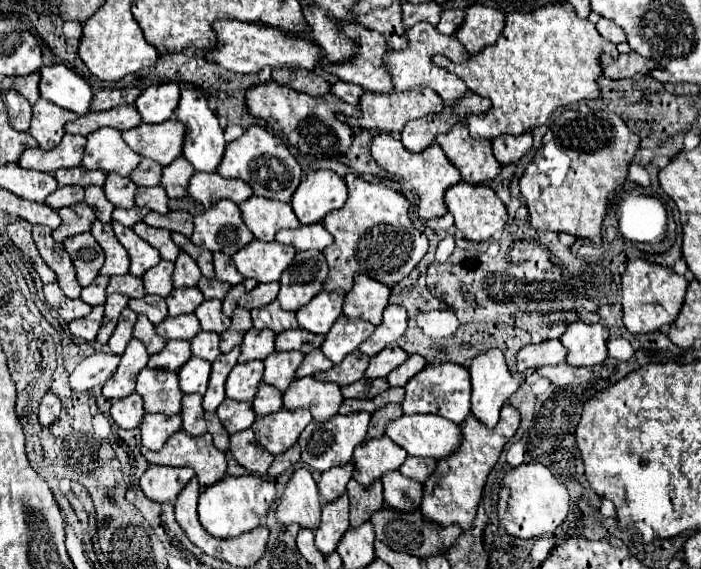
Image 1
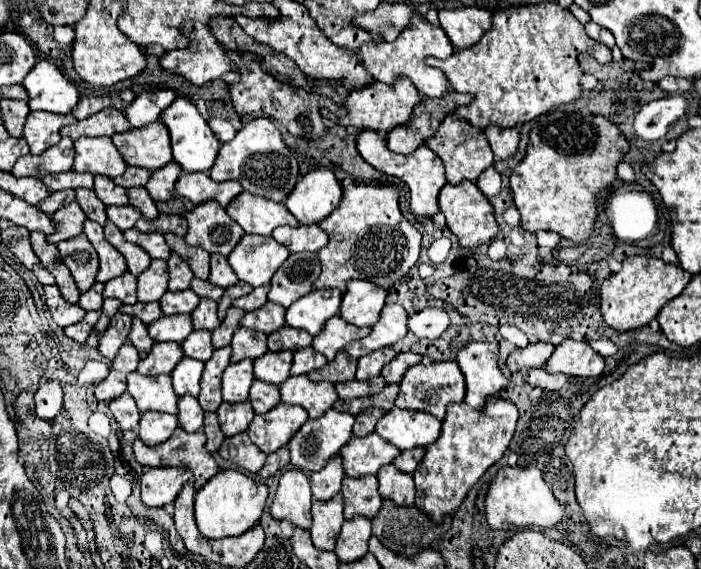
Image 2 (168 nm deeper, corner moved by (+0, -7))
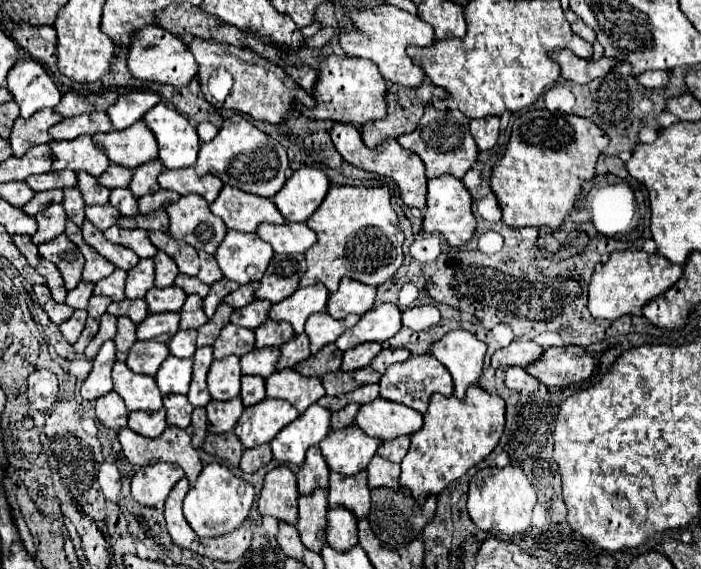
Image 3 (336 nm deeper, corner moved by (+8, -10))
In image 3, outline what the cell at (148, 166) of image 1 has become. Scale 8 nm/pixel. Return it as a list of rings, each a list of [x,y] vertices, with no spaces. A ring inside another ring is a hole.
[[[111,164],[97,180],[99,180],[101,186],[105,186],[109,190],[115,190],[115,188],[127,188],[129,182],[131,182],[131,176],[133,176],[133,172],[129,168]]]

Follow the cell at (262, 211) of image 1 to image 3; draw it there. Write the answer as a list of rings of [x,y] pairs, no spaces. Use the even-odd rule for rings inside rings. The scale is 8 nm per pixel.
[[[225,186],[219,198],[211,204],[211,212],[219,216],[227,228],[239,232],[255,232],[259,224],[283,224],[285,218],[269,198],[259,198],[255,194],[241,192],[237,188]]]

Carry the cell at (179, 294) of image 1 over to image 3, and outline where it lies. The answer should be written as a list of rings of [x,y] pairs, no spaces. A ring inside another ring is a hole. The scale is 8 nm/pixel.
[[[177,286],[171,288],[151,288],[145,296],[149,304],[151,314],[161,314],[161,312],[179,312],[187,294],[179,290]]]

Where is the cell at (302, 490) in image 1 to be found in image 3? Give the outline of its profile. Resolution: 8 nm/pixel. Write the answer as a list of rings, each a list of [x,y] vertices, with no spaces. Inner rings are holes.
[[[287,466],[273,468],[267,472],[261,498],[259,512],[263,516],[273,516],[279,522],[295,524],[297,522],[297,478]]]

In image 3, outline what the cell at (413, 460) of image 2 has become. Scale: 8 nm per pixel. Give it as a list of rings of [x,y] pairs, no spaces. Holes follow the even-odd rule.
[[[395,438],[395,442],[383,442],[383,446],[377,450],[377,454],[385,460],[401,464],[401,460],[407,454],[409,446],[411,446],[409,438]]]

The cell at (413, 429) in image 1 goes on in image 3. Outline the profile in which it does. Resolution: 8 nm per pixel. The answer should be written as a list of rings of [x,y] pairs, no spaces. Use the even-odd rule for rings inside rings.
[[[377,398],[369,406],[361,406],[355,422],[365,434],[387,442],[419,432],[419,426],[423,426],[423,414],[403,404],[393,404]]]

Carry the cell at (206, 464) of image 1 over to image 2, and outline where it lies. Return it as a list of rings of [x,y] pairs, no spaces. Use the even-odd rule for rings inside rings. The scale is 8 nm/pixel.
[[[179,427],[167,443],[161,443],[159,447],[147,447],[139,437],[133,443],[135,459],[143,467],[163,467],[163,465],[185,465],[189,471],[193,471],[195,477],[195,489],[201,489],[207,479],[211,479],[219,467],[215,459],[205,449],[205,435],[199,433],[187,433]]]

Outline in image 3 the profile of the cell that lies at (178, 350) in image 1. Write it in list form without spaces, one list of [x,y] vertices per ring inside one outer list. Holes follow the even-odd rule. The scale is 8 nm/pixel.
[[[137,340],[135,346],[129,350],[127,366],[133,372],[155,376],[157,370],[159,370],[159,366],[165,362],[167,356],[169,356],[169,346],[167,344]]]

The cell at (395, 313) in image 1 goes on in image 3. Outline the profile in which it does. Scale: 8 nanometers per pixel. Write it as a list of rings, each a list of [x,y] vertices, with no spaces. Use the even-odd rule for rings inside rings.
[[[379,304],[367,314],[361,316],[361,320],[351,328],[351,332],[343,334],[335,342],[335,346],[345,352],[351,350],[363,342],[385,342],[393,338],[401,330],[401,312],[395,304]]]

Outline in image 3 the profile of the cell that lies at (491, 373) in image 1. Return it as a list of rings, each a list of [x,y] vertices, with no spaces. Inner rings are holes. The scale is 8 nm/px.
[[[467,330],[447,332],[433,344],[433,356],[449,370],[455,382],[455,398],[463,400],[467,386],[479,384],[487,344]]]

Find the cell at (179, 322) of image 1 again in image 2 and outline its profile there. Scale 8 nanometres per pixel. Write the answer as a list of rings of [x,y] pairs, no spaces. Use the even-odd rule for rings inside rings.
[[[163,315],[155,323],[149,325],[149,337],[153,341],[175,341],[183,343],[183,339],[193,331],[191,315]]]

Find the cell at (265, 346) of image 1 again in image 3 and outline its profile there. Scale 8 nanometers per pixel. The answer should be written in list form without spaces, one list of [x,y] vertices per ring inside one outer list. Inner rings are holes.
[[[227,324],[219,338],[213,344],[215,360],[223,360],[227,356],[245,356],[255,348],[255,332],[249,328],[241,328],[235,324]]]

